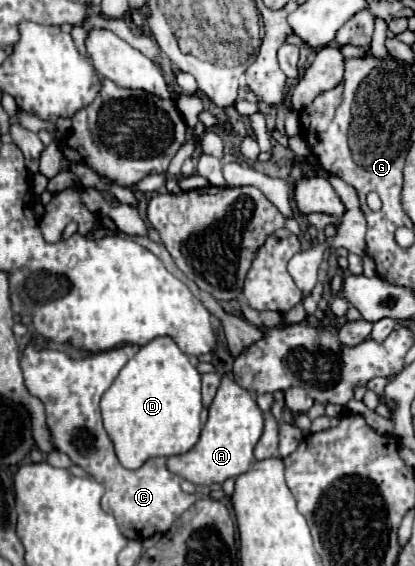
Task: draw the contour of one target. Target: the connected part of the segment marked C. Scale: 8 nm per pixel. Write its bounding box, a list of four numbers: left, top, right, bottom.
[20,340,196,542]

